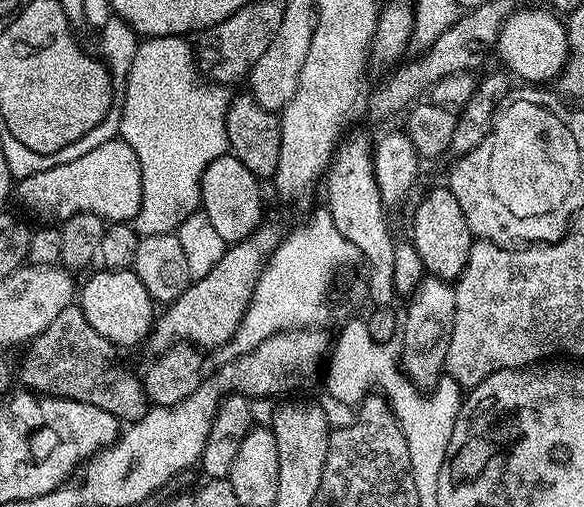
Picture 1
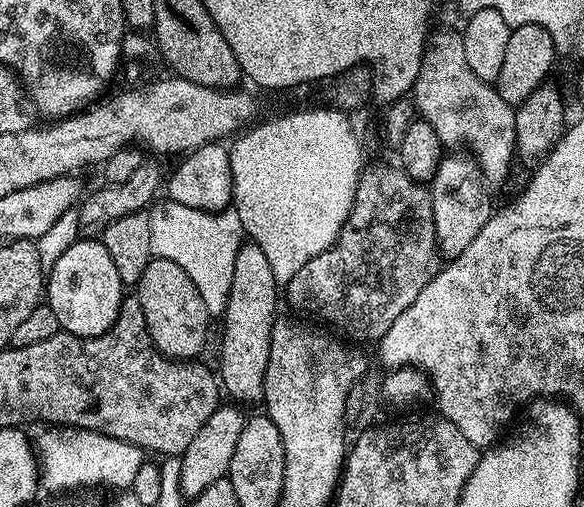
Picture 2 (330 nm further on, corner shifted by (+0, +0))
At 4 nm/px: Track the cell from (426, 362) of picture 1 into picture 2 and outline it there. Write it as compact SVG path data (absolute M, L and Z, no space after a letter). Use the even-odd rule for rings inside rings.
M456 150L445 155L438 166L434 178L430 181L432 205L434 206L434 234L440 247L441 257L451 258L462 254L470 242L482 231L482 226L492 217L494 205L488 197L489 185L480 172L480 165L471 155ZM464 155L464 156L463 156Z

